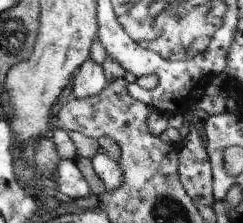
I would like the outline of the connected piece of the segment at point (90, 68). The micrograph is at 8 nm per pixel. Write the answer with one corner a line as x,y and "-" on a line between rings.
94,58
86,60
82,64
78,76
74,76
72,93
68,98
90,98
90,96
96,96
106,88
107,83
103,64
96,64

